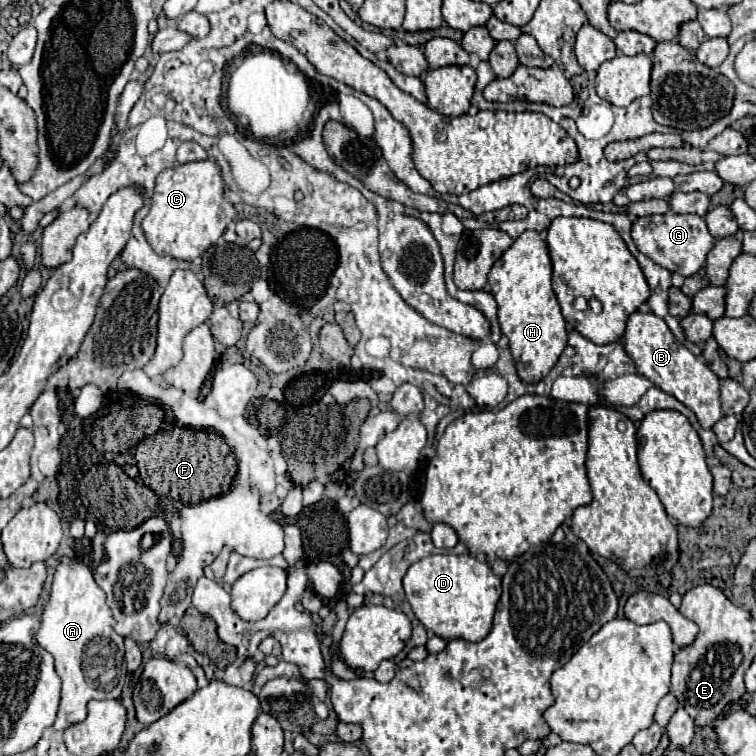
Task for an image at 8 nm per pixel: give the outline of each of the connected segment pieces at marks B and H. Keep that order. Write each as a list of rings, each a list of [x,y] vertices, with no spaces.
[[[634,311],[628,317],[622,345],[628,357],[634,361],[636,371],[646,379],[650,379],[652,385],[674,395],[680,403],[692,409],[704,429],[712,429],[712,425],[722,417],[720,379],[708,369],[708,365],[702,359],[692,355],[680,341],[674,339],[664,319],[656,317],[654,313]]]
[[[524,231],[488,273],[492,295],[498,303],[498,323],[514,357],[522,383],[542,381],[566,347],[566,323],[552,291],[552,263],[546,241],[536,231]]]

